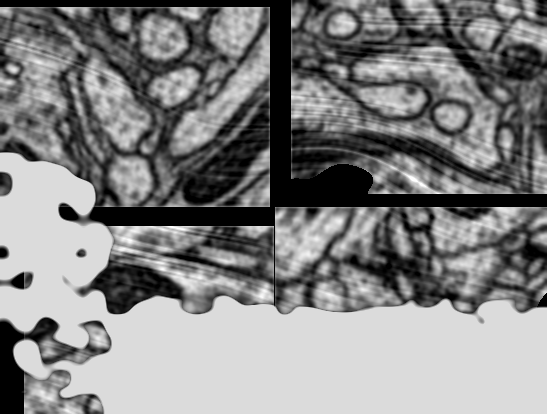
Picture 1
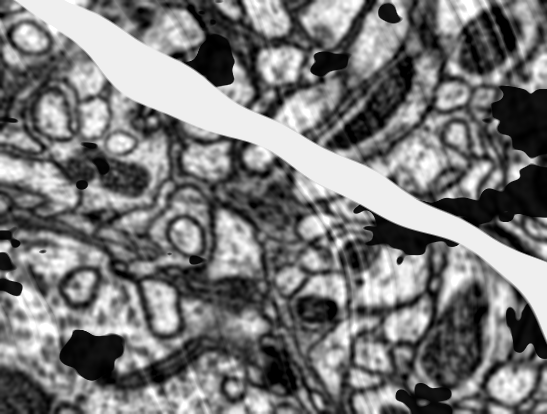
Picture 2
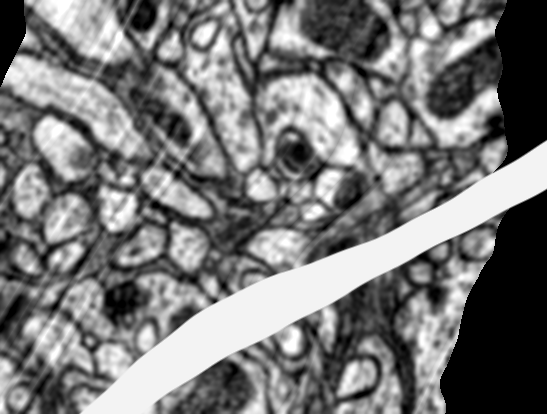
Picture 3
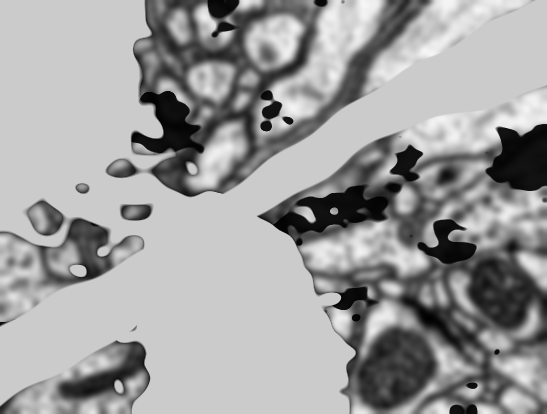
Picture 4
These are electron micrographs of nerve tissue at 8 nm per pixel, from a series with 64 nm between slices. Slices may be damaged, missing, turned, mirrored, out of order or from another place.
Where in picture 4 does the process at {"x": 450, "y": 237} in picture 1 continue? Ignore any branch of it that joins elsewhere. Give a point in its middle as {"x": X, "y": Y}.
{"x": 490, "y": 289}

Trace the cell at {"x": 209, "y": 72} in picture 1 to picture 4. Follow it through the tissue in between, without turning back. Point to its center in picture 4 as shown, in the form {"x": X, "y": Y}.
{"x": 251, "y": 80}

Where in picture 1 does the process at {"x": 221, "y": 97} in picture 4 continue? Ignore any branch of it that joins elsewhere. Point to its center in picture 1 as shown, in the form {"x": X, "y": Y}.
{"x": 171, "y": 90}

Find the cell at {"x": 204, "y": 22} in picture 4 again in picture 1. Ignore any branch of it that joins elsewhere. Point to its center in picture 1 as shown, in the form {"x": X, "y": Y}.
{"x": 161, "y": 37}

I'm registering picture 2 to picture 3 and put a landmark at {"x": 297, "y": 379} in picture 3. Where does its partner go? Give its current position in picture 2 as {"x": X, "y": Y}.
{"x": 153, "y": 238}

